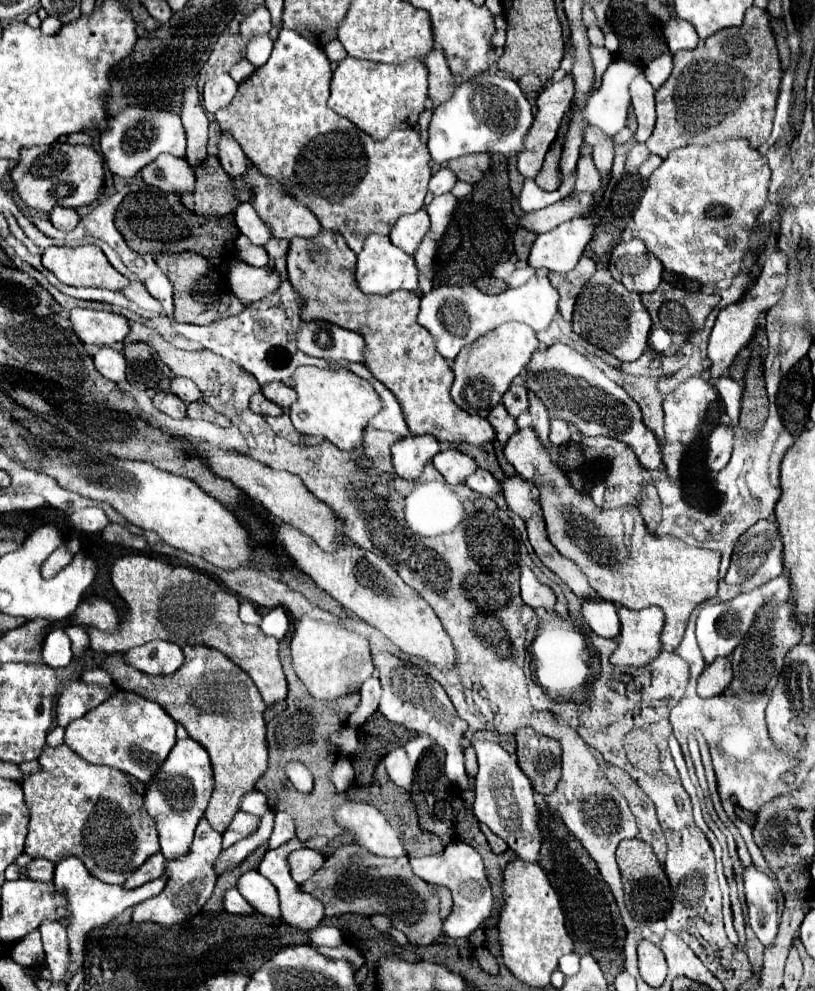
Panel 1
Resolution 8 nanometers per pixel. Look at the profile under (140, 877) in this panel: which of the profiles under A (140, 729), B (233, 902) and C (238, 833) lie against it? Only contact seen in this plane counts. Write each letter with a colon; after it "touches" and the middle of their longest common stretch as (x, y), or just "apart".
A: apart
B: apart
C: apart

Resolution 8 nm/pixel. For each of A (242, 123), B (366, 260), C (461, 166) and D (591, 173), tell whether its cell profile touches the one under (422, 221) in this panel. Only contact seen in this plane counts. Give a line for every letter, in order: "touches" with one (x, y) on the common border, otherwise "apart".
A: touches (401, 215)
B: touches (398, 246)
C: apart
D: apart

